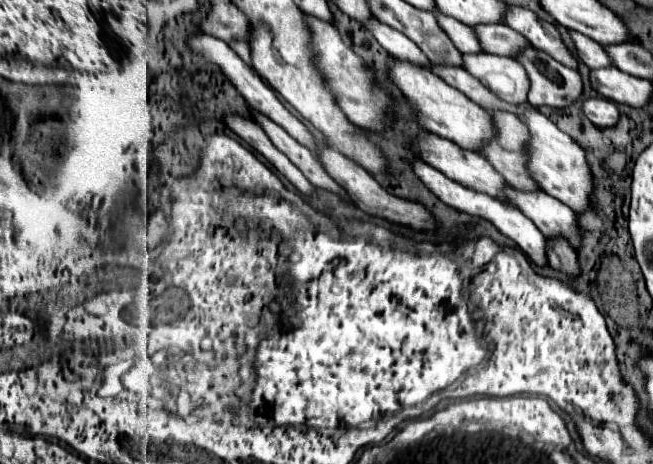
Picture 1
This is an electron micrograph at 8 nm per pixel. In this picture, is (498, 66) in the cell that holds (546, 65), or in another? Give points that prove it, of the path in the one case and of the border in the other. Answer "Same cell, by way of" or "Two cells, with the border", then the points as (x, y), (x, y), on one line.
Two cells, with the border (516, 57), (517, 61), (519, 61), (519, 63), (522, 63), (523, 67), (525, 67), (527, 75), (530, 79), (530, 91), (528, 94), (528, 102)

